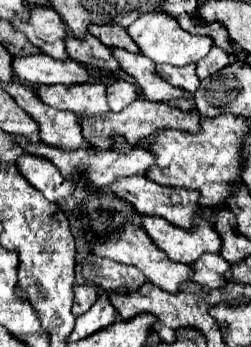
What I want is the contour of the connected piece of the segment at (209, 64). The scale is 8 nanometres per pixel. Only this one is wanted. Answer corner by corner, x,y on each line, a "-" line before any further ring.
212,46
212,50
196,64
196,74
198,74
200,80
204,80
204,78
216,74
218,70
222,70
222,68
228,66
228,64
230,64
228,54
226,54
222,48

